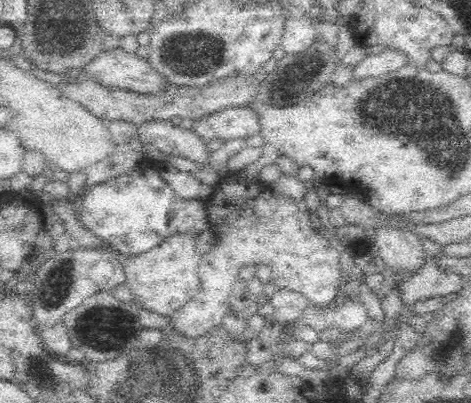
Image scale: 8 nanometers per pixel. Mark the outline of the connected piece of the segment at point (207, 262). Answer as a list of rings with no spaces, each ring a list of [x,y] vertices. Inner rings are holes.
[[[232,174],[226,179],[219,180],[213,187],[213,192],[206,199],[209,226],[216,235],[216,243],[212,250],[202,257],[199,270],[200,286],[197,294],[184,304],[182,310],[166,316],[167,326],[174,328],[178,333],[189,337],[197,337],[207,333],[210,329],[222,326],[223,318],[231,312],[228,296],[230,287],[238,278],[244,267],[255,267],[263,264],[272,269],[272,282],[276,288],[288,289],[303,294],[309,305],[323,307],[332,302],[333,296],[339,287],[340,252],[330,246],[330,238],[314,226],[312,213],[308,211],[305,202],[278,194],[265,183],[260,184],[260,175]]]

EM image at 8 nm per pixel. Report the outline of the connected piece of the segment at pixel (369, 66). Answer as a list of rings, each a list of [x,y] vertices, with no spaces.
[[[394,49],[378,52],[374,56],[366,56],[362,62],[351,67],[350,72],[354,80],[362,80],[366,77],[377,77],[394,69],[408,64],[406,57]]]

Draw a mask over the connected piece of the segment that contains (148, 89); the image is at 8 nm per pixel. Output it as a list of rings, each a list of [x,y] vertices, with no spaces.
[[[122,47],[101,54],[83,70],[83,76],[106,87],[130,90],[138,94],[160,94],[170,84],[156,73],[148,59],[135,52],[124,52]]]

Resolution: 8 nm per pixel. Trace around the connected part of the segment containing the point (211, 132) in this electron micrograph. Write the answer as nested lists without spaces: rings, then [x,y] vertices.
[[[247,105],[225,108],[197,119],[194,122],[194,132],[207,144],[214,146],[214,138],[232,140],[246,138],[258,132],[258,115],[254,114]]]

